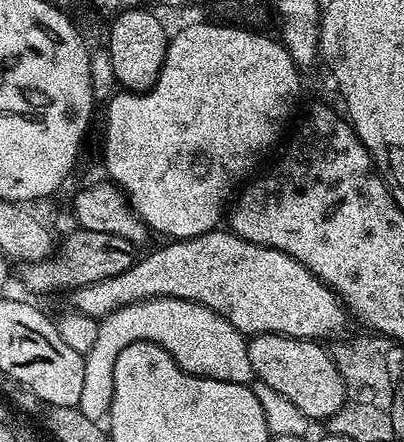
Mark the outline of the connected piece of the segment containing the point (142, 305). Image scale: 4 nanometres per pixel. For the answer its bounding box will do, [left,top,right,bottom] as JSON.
[78,297,254,422]

